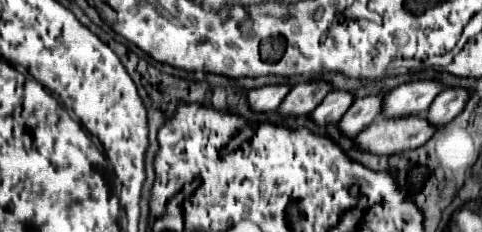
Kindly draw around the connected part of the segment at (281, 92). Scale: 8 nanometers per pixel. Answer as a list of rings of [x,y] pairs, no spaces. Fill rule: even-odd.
[[[283,83],[283,85],[263,85],[257,89],[251,89],[247,93],[249,105],[253,111],[275,111],[283,97],[287,97],[287,93],[291,91],[291,85]]]

